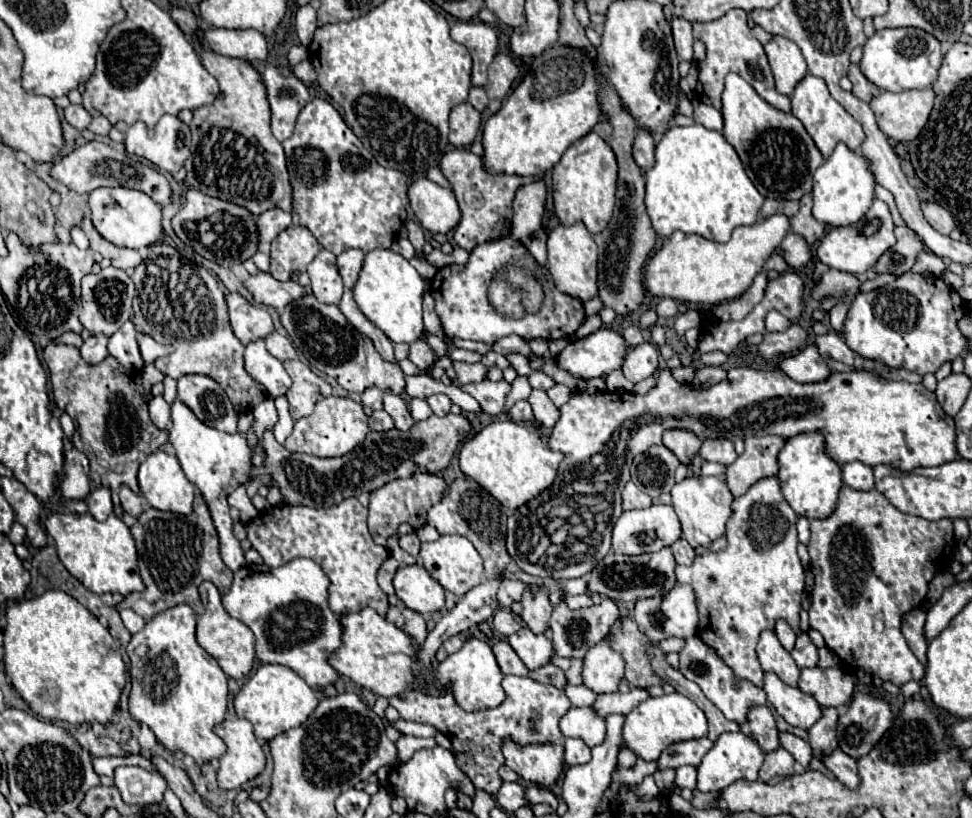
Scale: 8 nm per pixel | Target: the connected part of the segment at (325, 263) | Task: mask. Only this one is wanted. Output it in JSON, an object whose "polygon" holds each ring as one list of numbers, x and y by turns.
{"polygon":[[321,248,307,268,311,278,311,290,315,298,323,304,339,304,343,294,343,282,337,272,335,258,337,256,331,250]]}

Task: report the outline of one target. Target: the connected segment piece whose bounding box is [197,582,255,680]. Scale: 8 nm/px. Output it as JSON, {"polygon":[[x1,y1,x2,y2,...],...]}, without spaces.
{"polygon":[[203,582,199,586,199,594,201,594,201,602,205,606,205,614,201,614,197,620,199,646,217,660,217,664,223,668,223,672,227,676,231,676,235,680,243,680,255,664,255,640,253,640,251,628,247,624,243,624,241,620,227,614,227,610,221,604,221,594,211,582]]}

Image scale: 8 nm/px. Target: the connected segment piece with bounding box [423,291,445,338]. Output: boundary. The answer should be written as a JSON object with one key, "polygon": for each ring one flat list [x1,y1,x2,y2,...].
{"polygon":[[427,291,427,294,423,296,424,327,427,328,427,332,429,332,429,334,443,338,443,336,445,336,445,330,443,330,443,326,441,326,441,320,437,318,437,314,435,314,433,306,435,306,435,302,433,302,433,296,431,296,430,291]]}

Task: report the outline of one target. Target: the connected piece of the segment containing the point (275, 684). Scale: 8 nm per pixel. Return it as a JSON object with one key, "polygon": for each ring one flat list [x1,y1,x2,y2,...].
{"polygon":[[261,664,257,672,245,682,245,686,235,694,233,706,239,718,245,718,253,724,255,736,261,740,273,740,277,734,283,734,289,728,301,726,311,712,317,708,319,700,307,686,307,682,287,666]]}

